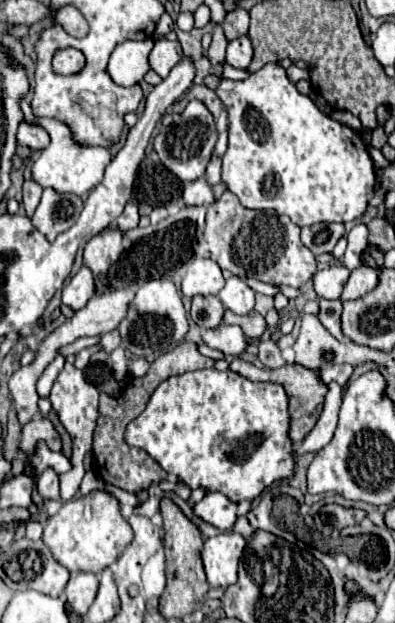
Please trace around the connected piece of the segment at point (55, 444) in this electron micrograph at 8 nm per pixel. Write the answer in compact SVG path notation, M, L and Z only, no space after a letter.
M36 417L32 421L28 421L22 427L22 437L20 437L20 449L24 449L26 453L32 453L36 443L44 439L48 443L48 447L52 451L60 451L62 443L60 443L60 435L54 429L54 425L50 423L48 417Z

